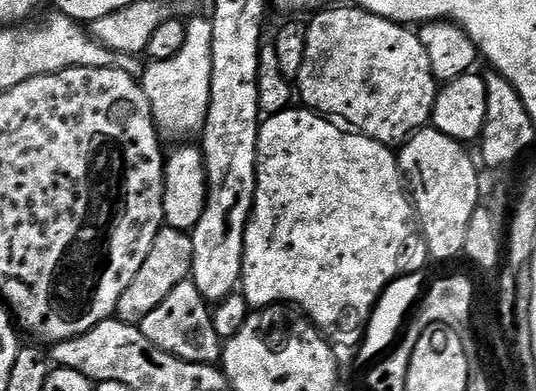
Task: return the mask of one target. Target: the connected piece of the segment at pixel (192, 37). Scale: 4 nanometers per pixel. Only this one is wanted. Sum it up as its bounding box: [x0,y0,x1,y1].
[142,16,214,139]

